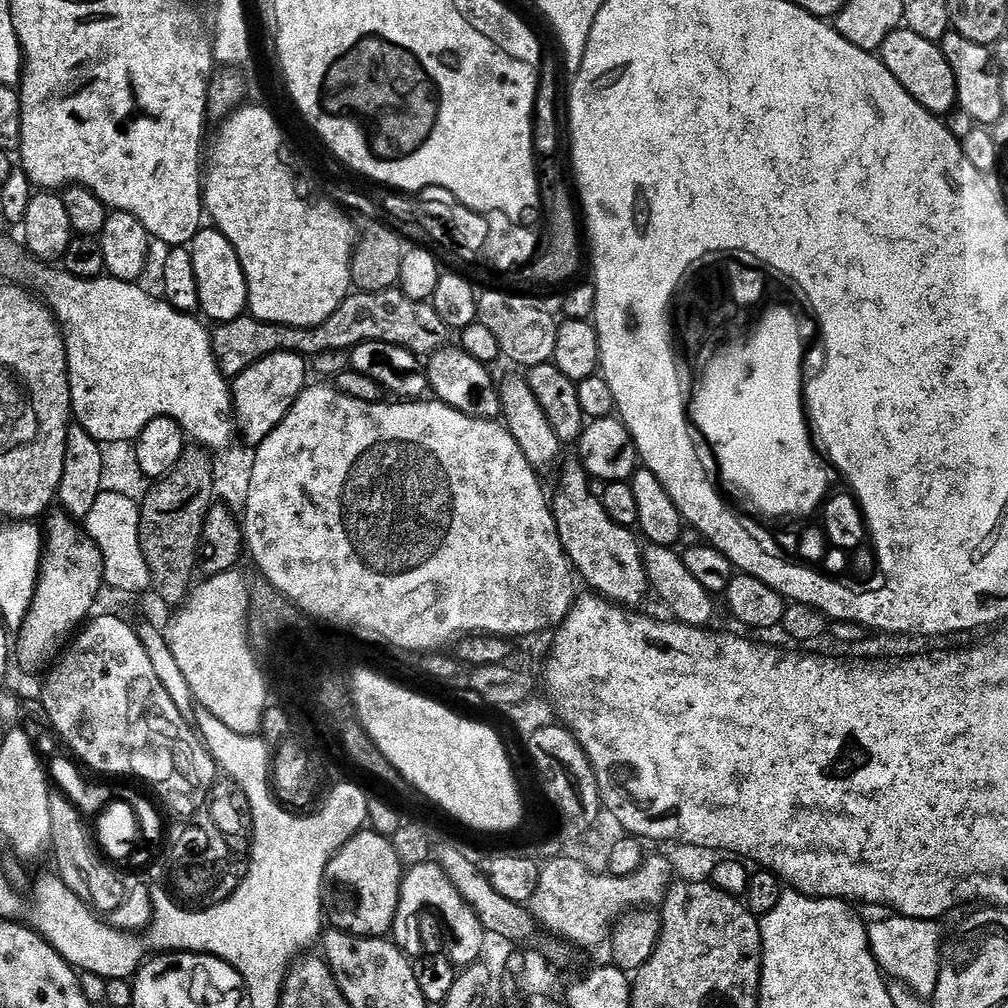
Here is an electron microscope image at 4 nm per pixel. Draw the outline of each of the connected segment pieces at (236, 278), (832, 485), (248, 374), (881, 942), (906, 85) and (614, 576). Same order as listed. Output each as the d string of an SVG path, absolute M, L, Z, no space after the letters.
M204 226L196 233L190 245L192 265L198 282L201 313L205 312L217 325L245 315L248 306L248 283L234 246L215 227Z
M813 441L809 451L819 461L824 480L828 480L820 499L812 502L809 510L803 513L784 512L767 516L754 511L745 513L736 508L740 520L744 520L744 528L748 528L748 532L752 532L760 544L769 546L772 556L784 556L784 560L800 560L800 564L820 564L816 556L828 556L828 548L836 552L836 544L840 544L840 568L828 568L828 572L832 572L832 576L840 576L844 584L860 584L860 588L868 584L868 588L872 588L872 580L881 580L876 577L876 572L872 572L872 568L880 565L878 546L874 546L874 533L864 532L864 528L858 526L856 512L868 512L860 500L860 491L852 485L851 478L846 478L844 467L836 464L835 458L822 442Z
M275 352L250 366L231 381L232 415L235 431L251 446L258 446L286 418L294 402L309 383L310 364L307 359L289 352Z
M899 914L889 920L876 920L867 925L868 946L885 977L905 984L914 995L930 998L940 977L940 924L934 920L915 920Z
M900 26L897 27L896 31L889 33L886 39L880 43L878 55L881 62L886 66L886 70L906 90L906 94L910 94L926 111L941 114L940 112L948 112L951 108L957 107L956 79L952 74L952 68L948 65L948 59L944 56L944 51L940 49L937 41L922 38L922 34L914 34L909 28Z
M575 463L561 470L556 497L553 495L550 500L562 546L579 579L583 583L585 580L595 595L617 606L640 606L636 604L642 603L644 595L650 592L641 541L631 527L612 521L601 497L588 489L583 463Z

